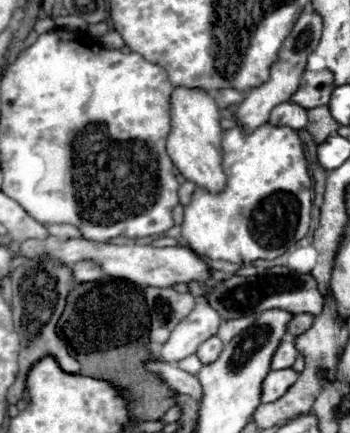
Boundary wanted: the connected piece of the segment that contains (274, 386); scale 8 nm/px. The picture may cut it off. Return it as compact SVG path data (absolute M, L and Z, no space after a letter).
M284 368L284 370L272 370L268 378L264 380L264 394L262 402L276 402L286 394L286 390L298 380L300 372L294 368Z

